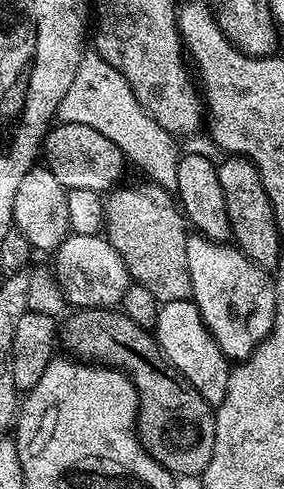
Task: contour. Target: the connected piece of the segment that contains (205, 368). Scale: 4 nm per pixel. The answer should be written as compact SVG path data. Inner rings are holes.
M193 298L161 304L152 334L157 339L163 358L190 383L196 393L200 393L200 397L204 397L204 401L208 401L211 407L218 408L224 401L224 393L228 393L232 363L220 349L220 345L216 345Z

